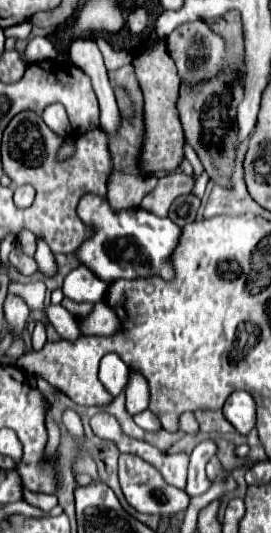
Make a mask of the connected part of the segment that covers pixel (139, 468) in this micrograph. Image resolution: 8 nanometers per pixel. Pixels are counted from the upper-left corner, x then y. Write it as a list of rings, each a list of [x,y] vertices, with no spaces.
[[[121,455],[119,457],[119,483],[121,489],[123,489],[125,499],[139,513],[173,517],[175,513],[187,511],[189,501],[191,501],[191,497],[185,491],[181,491],[181,489],[171,487],[169,483],[165,483],[165,479],[161,477],[161,473],[153,465],[149,465],[147,461],[143,461],[143,459],[135,457],[135,455]]]

